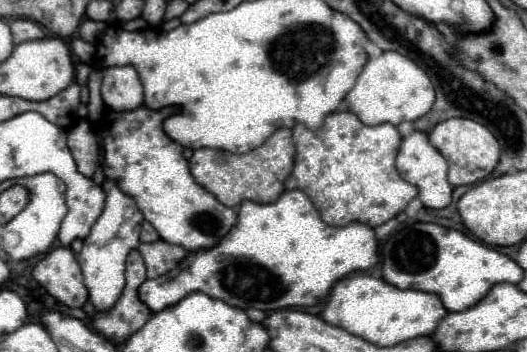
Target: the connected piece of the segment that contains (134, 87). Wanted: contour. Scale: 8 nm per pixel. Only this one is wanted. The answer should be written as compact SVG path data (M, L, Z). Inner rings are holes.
M113 66L103 72L103 102L115 112L129 112L143 106L143 86L133 66Z

